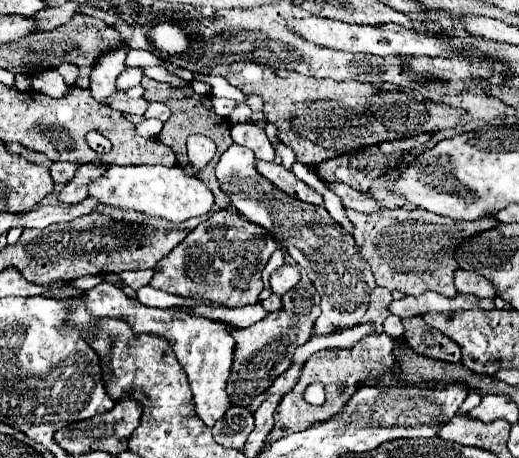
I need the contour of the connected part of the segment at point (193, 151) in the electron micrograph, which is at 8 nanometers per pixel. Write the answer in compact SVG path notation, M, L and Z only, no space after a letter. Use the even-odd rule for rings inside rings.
M194 134L188 138L188 158L190 158L190 166L184 168L186 174L196 174L196 170L204 168L216 152L216 144L200 134Z

